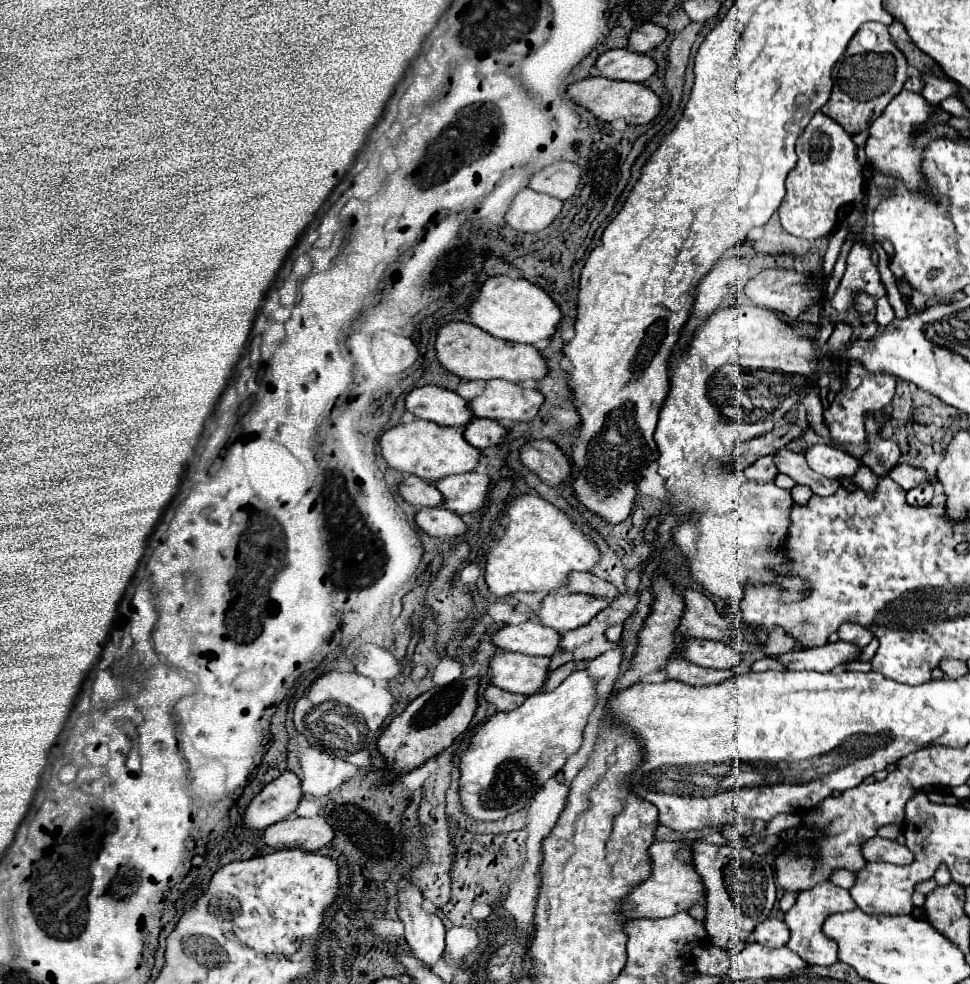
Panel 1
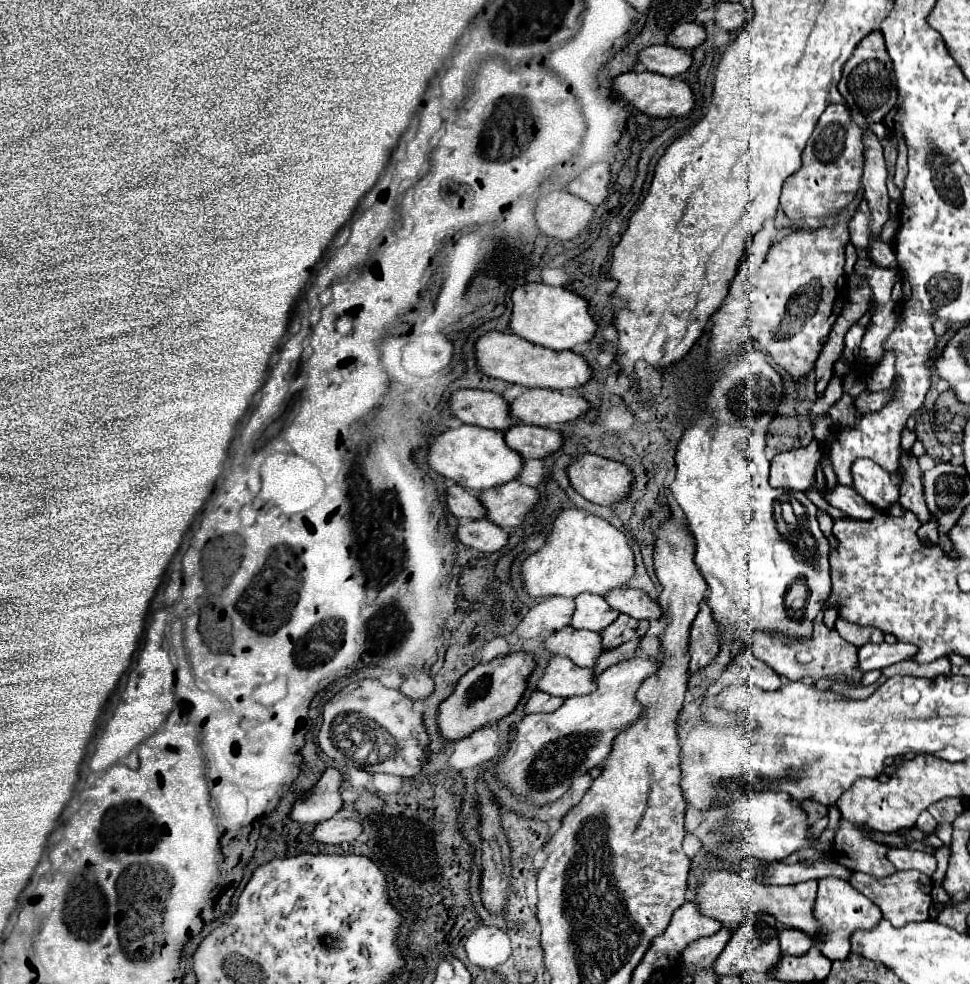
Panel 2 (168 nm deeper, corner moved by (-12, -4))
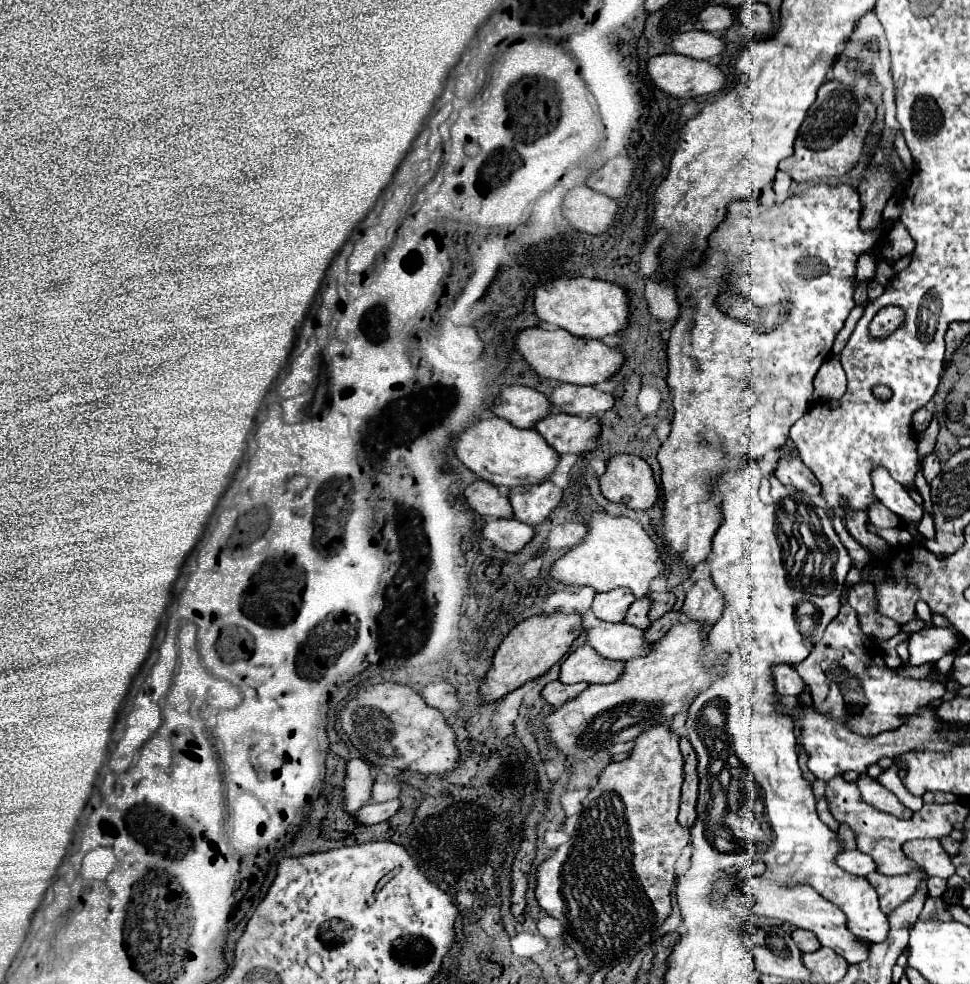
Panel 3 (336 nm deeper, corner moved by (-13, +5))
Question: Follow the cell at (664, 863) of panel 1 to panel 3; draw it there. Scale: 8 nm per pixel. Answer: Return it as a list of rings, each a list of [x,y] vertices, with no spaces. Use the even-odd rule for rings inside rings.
[[[751,878],[751,880],[745,880],[743,884],[739,884],[739,888],[757,898],[757,904],[755,904],[755,914],[757,916],[777,918],[777,920],[789,922],[789,924],[793,924],[797,928],[807,928],[809,932],[813,932],[819,938],[821,946],[827,946],[827,948],[835,950],[849,964],[859,964],[859,962],[863,962],[867,958],[869,942],[857,938],[855,934],[851,934],[847,930],[847,916],[835,904],[831,904],[829,900],[819,896],[809,884],[797,884],[797,886],[785,888],[785,886],[779,886],[777,882]]]

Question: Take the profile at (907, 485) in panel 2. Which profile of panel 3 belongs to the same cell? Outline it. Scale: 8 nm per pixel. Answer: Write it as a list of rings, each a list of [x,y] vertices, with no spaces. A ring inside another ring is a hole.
[[[931,452],[931,456],[925,458],[925,478],[927,478],[927,482],[931,482],[939,472],[941,472],[941,462],[939,462],[937,454]]]

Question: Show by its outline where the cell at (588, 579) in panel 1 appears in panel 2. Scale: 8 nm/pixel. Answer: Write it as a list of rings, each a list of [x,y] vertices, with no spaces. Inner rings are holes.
[[[620,587],[612,591],[610,595],[604,595],[606,603],[614,607],[620,613],[632,615],[634,619],[658,619],[660,617],[660,607],[646,595],[642,589],[632,589],[632,587]]]

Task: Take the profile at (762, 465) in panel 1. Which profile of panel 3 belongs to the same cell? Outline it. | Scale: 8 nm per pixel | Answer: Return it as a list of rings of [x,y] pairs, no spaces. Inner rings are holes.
[[[785,456],[779,460],[779,466],[775,470],[775,476],[781,484],[793,486],[799,492],[805,492],[809,496],[819,494],[821,486],[811,474],[811,470],[797,458],[797,456]]]

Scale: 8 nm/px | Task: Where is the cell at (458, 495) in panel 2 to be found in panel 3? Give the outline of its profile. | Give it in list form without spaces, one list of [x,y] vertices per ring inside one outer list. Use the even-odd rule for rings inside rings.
[[[477,480],[465,490],[465,498],[469,506],[479,512],[481,516],[495,516],[495,518],[513,518],[513,508],[509,496],[493,486],[491,482]]]

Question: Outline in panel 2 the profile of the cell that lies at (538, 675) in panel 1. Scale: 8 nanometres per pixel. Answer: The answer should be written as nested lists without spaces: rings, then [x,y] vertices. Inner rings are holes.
[[[552,657],[536,687],[554,697],[576,697],[594,691],[592,669],[582,669],[566,657]]]

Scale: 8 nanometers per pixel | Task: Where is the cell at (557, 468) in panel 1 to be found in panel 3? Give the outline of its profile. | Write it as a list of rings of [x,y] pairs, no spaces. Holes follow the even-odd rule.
[[[613,456],[607,462],[607,470],[599,480],[601,492],[607,500],[625,504],[633,510],[649,510],[659,500],[653,470],[639,456]]]

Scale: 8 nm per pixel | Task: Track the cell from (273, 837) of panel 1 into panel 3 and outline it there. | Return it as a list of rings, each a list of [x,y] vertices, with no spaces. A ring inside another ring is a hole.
[[[389,800],[389,802],[381,802],[381,804],[367,804],[355,814],[355,818],[357,818],[357,822],[369,826],[369,824],[379,824],[379,822],[389,820],[399,810],[401,810],[399,800]]]

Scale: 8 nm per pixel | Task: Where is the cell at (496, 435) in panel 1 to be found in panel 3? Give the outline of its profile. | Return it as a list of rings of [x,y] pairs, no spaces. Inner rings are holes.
[[[553,412],[537,422],[535,430],[547,440],[547,444],[559,450],[559,454],[585,454],[595,450],[601,422],[597,416],[581,418]]]

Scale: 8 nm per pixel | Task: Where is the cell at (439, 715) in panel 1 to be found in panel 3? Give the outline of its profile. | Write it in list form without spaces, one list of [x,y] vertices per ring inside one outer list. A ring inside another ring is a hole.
[[[553,612],[553,614],[537,614],[521,624],[517,624],[509,636],[501,642],[491,672],[485,676],[485,682],[481,686],[481,698],[483,702],[499,700],[505,694],[517,690],[525,682],[545,674],[553,664],[557,664],[571,648],[571,644],[577,640],[577,636],[583,632],[583,616],[573,612]]]

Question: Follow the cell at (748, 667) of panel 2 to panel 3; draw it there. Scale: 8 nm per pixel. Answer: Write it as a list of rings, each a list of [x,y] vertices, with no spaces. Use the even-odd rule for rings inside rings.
[[[775,666],[773,678],[775,678],[775,688],[781,696],[799,696],[807,688],[807,684],[803,682],[803,678],[799,678],[793,666]]]

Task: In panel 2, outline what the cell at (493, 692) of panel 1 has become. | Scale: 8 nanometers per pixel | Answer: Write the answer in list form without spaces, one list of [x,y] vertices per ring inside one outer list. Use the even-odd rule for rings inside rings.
[[[532,691],[526,705],[524,705],[524,713],[550,713],[556,711],[562,705],[564,699],[560,697],[550,697],[542,691]]]

